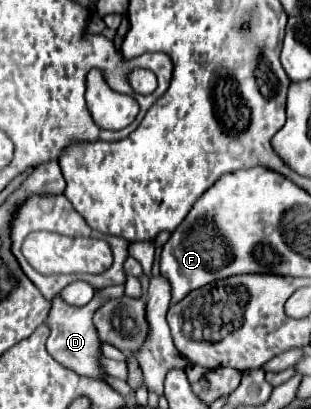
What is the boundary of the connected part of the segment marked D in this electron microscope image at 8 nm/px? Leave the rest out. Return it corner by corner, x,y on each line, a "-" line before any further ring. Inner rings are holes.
124,285
99,289
95,293
95,297
91,299
91,303
83,305
83,307
71,307
65,301
61,301
61,297
57,295
57,299
53,301
53,307
51,307
51,315
47,317
47,323
45,323
51,329
51,335
47,339
47,351
53,355
53,359
59,361
63,367
69,367
71,371
79,373
79,375
105,381
109,375
107,375
107,371
103,369
103,363
101,363
103,341
99,339
97,329
93,325
93,315
99,307
103,307
103,303
107,303
111,299
119,299
121,295
124,295

